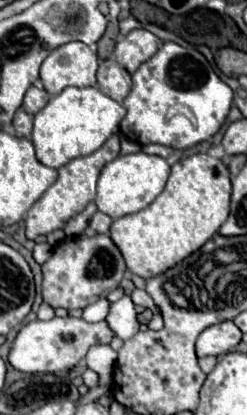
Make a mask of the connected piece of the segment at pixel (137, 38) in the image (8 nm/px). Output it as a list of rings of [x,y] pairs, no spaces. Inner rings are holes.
[[[146,29],[130,31],[122,41],[116,43],[114,59],[128,71],[134,73],[144,61],[148,61],[158,49],[162,41]]]

